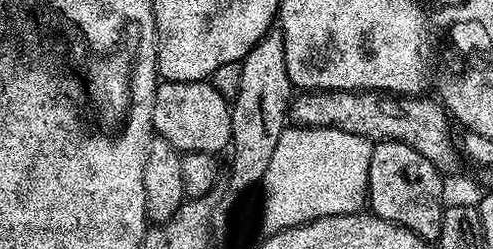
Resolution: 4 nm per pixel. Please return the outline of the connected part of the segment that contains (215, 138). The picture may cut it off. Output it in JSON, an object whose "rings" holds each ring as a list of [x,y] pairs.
{"rings":[[[163,80],[158,85],[153,106],[154,135],[169,142],[180,153],[209,152],[219,154],[231,142],[231,104],[207,80],[173,82]]]}

